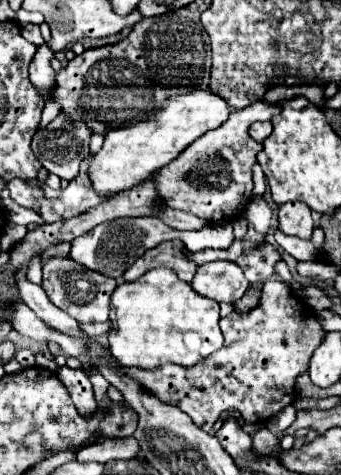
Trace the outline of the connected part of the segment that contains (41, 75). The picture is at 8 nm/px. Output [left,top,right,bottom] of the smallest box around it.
[30,42,56,100]

